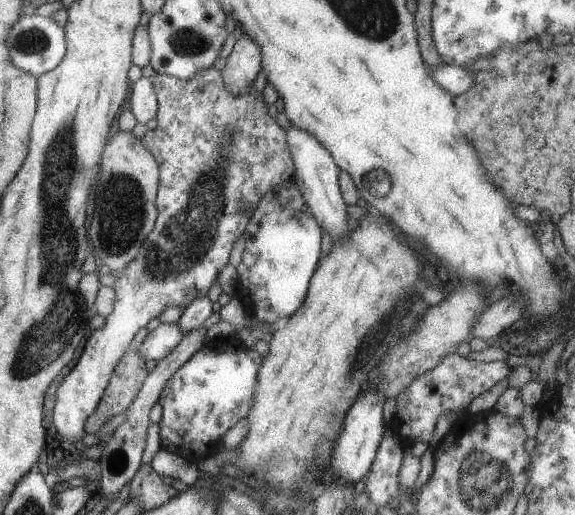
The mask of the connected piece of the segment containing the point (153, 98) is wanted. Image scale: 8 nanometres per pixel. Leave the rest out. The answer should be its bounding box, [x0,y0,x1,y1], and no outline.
[129,78,158,125]

